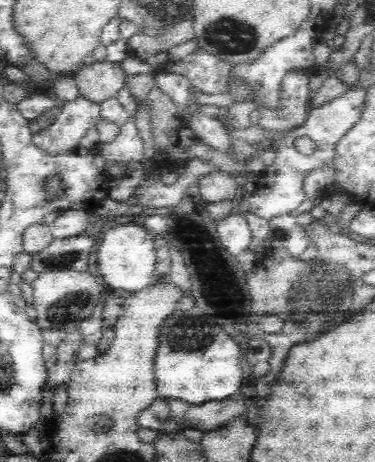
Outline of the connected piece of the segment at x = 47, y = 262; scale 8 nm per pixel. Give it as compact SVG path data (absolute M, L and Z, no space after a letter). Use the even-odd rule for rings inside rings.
M82 235L67 239L54 239L45 250L31 255L29 270L36 274L69 269L87 272L90 252L94 244L96 242L92 238Z

